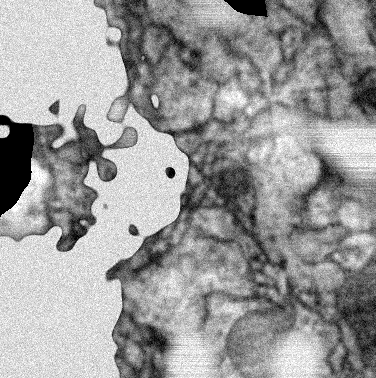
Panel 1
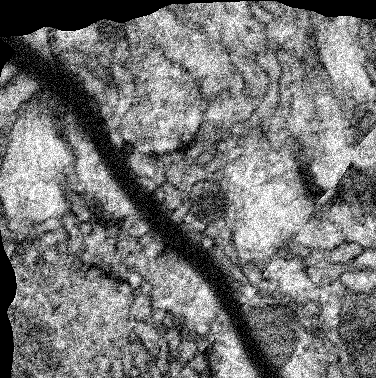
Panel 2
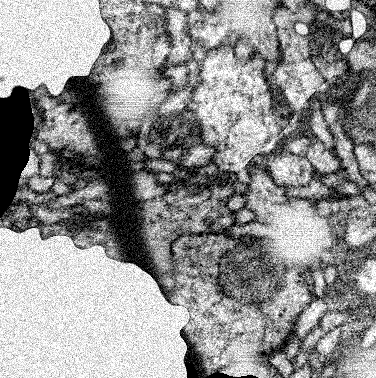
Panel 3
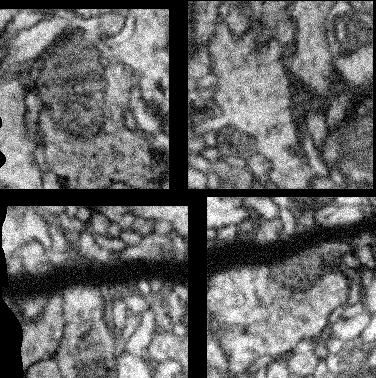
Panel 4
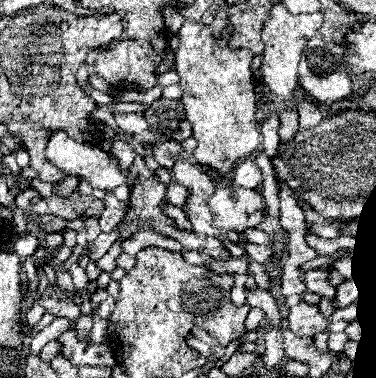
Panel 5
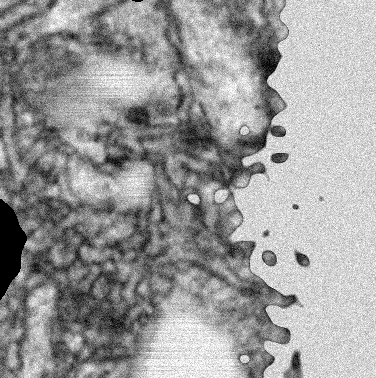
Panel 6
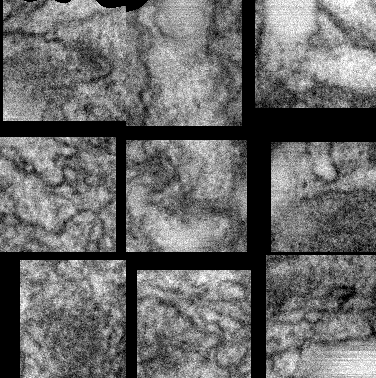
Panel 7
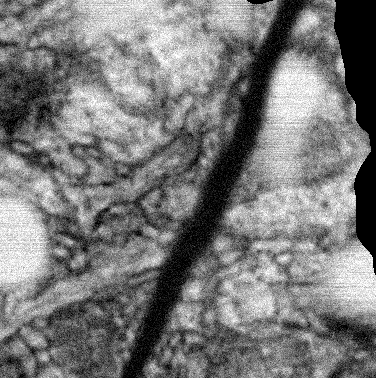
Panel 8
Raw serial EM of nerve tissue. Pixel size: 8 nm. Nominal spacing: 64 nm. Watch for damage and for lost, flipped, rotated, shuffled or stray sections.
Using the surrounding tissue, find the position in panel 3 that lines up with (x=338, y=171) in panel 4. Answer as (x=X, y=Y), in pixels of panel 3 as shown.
(x=334, y=144)

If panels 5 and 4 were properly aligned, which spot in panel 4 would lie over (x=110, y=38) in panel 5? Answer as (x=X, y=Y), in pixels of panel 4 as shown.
(x=114, y=35)

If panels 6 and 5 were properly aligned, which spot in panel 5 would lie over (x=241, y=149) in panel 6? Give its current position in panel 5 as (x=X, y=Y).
(x=223, y=162)

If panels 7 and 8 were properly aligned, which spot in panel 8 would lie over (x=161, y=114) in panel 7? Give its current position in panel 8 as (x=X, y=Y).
(x=178, y=103)

